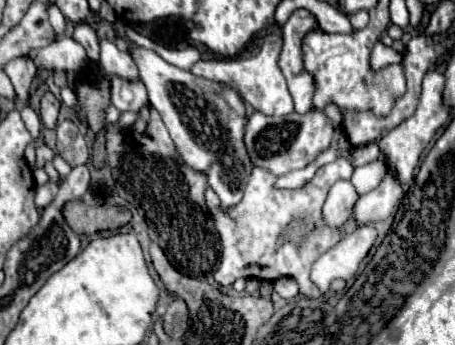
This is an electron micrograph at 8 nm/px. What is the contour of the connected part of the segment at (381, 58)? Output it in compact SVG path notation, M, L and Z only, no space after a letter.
M381 41L373 47L373 51L371 51L371 69L373 71L381 71L381 69L385 69L385 67L389 67L389 65L393 65L393 63L401 63L401 53L397 53L397 51L393 51L391 47L387 47L387 45L383 45Z

